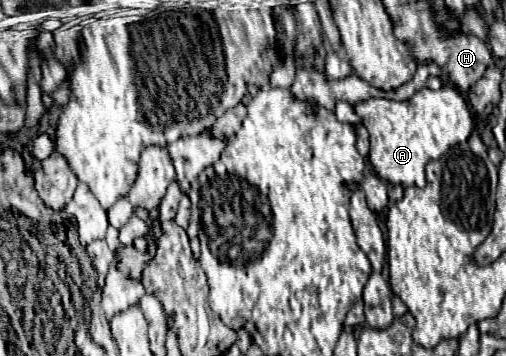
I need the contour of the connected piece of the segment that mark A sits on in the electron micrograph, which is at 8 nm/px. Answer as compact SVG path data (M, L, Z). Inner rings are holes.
M445 84L439 90L421 88L407 102L371 98L357 104L355 112L363 118L371 136L369 160L373 170L379 178L401 186L425 188L427 162L439 160L451 146L463 144L475 128L469 102L453 84Z

